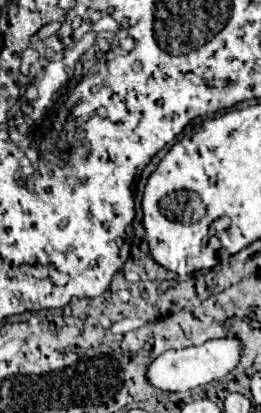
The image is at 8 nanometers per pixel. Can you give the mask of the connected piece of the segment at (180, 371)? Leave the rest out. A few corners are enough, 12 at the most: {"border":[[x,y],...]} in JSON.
{"border":[[236,336],[168,350],[148,380],[168,392],[230,374],[244,346]]}

